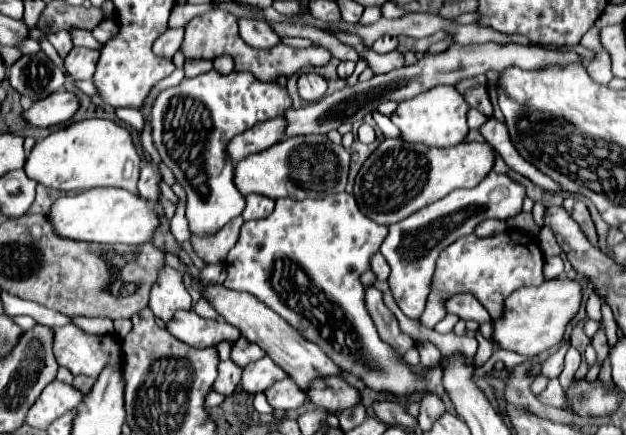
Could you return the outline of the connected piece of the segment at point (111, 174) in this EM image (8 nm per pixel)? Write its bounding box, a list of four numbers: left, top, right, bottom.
[23,120,141,194]

